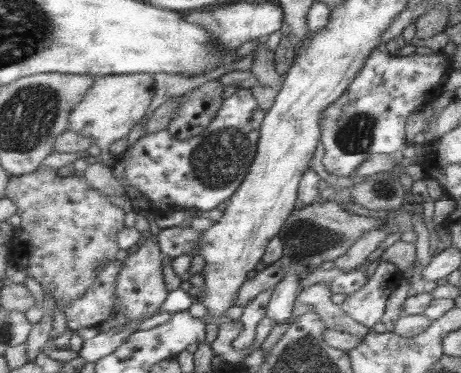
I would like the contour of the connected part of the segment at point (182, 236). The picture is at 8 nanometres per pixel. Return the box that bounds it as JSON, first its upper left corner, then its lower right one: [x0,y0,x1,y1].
[156,227,202,258]

